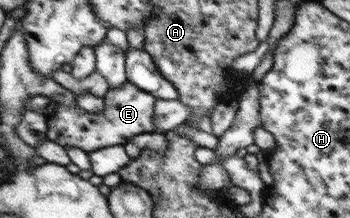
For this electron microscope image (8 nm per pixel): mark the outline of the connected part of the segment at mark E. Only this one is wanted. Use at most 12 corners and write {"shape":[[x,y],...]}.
{"shape":[[133,82],[101,113],[57,104],[47,138],[87,153],[156,131],[156,97]]}

